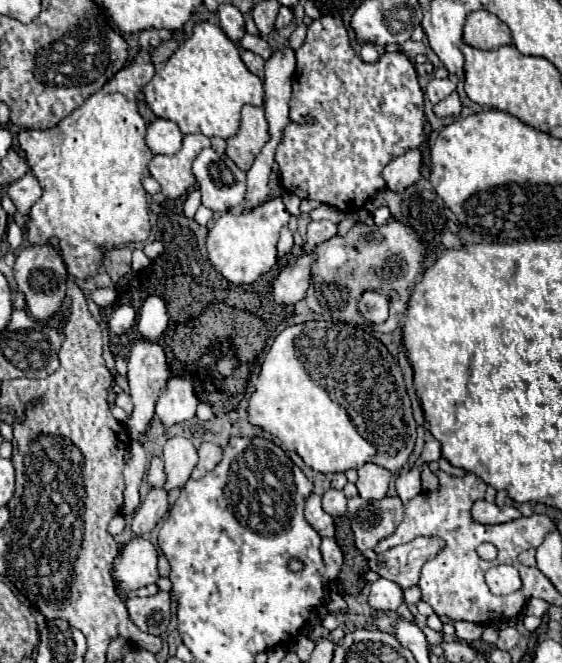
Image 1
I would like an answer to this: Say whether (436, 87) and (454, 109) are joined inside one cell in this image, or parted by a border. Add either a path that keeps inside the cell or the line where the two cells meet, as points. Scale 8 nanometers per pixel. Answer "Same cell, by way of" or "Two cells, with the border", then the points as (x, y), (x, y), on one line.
Two cells, with the border (434, 105), (444, 100), (444, 98), (447, 98), (453, 91), (456, 91)

